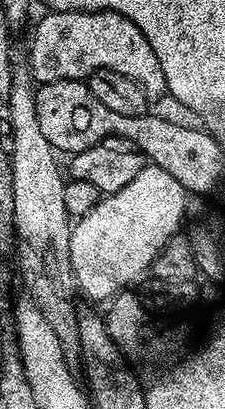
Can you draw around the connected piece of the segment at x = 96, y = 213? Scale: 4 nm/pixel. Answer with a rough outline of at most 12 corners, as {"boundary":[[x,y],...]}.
{"boundary":[[148,162],[71,228],[78,294],[111,301],[180,234],[189,193]]}

